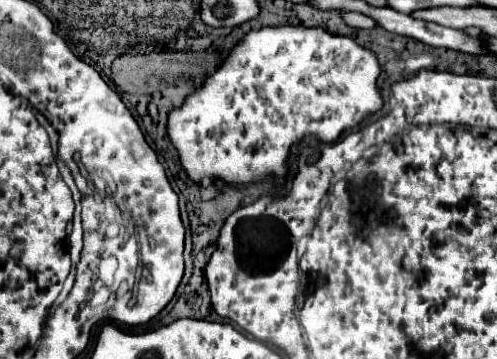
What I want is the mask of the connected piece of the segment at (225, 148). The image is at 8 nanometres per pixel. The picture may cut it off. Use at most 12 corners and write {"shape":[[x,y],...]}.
{"shape":[[262,27],[166,133],[198,185],[282,185],[382,109],[376,55]]}

